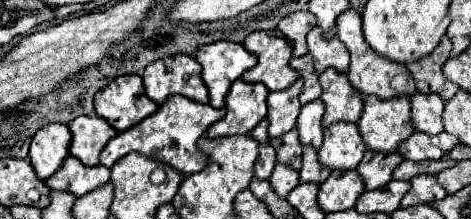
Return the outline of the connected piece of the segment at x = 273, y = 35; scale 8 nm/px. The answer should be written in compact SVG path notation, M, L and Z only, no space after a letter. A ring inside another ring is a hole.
M254 31L244 41L246 51L258 57L256 67L248 69L242 79L248 83L264 83L270 91L288 89L296 79L298 71L290 67L292 43L276 31Z

